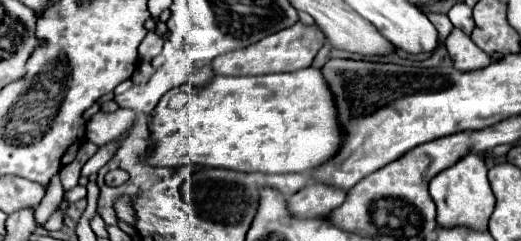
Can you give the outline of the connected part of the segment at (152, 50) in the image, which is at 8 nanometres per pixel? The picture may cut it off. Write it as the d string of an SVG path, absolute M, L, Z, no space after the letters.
M149 30L147 36L145 36L145 40L139 46L139 60L141 62L149 62L153 56L159 54L161 46L163 46L163 40L157 36L155 30Z

